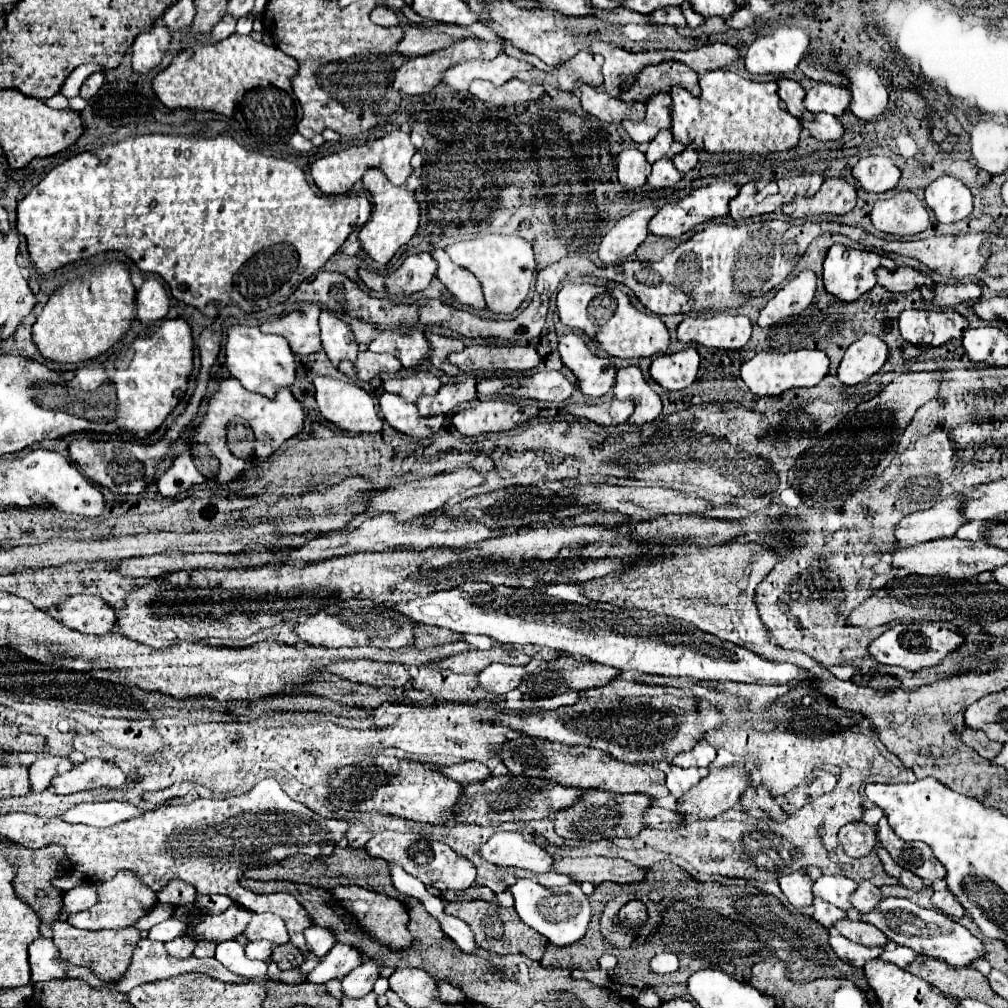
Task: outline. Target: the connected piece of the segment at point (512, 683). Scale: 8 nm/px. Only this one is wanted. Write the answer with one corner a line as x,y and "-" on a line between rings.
490,664
486,670
478,674
478,686
502,696
510,690
514,690
520,684
520,678
524,678
526,668
522,666
504,666
504,664

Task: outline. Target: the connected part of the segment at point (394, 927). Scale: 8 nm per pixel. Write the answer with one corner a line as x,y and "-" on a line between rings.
338,886
332,888
332,894
336,894
336,900
354,914
354,918
360,922
360,926
364,926
364,930
384,942
386,946
392,946
392,950
400,950
400,948
408,948
412,942
412,936
408,932
408,908
398,902
396,898
390,898
386,894
380,892
372,892
372,890
364,890
360,886

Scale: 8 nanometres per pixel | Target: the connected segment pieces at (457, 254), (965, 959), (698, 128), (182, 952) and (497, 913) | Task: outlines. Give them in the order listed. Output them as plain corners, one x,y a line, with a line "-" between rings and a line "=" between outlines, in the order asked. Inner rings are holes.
486,234
474,240
456,242
446,248
450,260
468,272
472,272
484,292
488,310
496,314
512,314
528,296
530,282
534,276
536,260
532,254
532,244
520,236
500,236
500,234
=
884,898
872,914
860,914
860,920
872,922
876,928
880,928
888,940
896,940
900,946
908,946
918,954
940,958
952,966
968,966
974,960
984,958
986,950
982,940
972,936
964,926
948,918
946,914
930,908
922,908
910,900
902,898
=
714,70
700,76
700,98
674,86
672,96
672,134
684,146
694,144
704,152
758,154
784,152
798,146
802,126
788,112
780,110
776,82
752,82
730,70
=
180,936
180,938
176,938
176,940
166,942
164,946
166,946
166,950
168,950
170,956
182,960
182,958
190,958
192,946
196,946
196,942
194,942
192,938
188,938
188,936
=
472,900
472,902
448,902
446,904
446,914
460,918
462,922
466,922
470,926
470,930
474,932
474,940
480,948
496,952
496,954
524,954
530,960
540,960
546,948
546,942
542,934
536,934
536,930
532,930
530,926
526,926
524,922
520,922
518,914
514,908
504,908
500,904
492,904
492,902
482,902
482,900

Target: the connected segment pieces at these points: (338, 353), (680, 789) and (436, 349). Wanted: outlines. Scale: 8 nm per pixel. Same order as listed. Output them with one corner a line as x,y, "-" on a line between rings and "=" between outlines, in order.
332,312
320,314
320,340
332,366
338,368
342,360
356,362
358,344
354,340
354,334
348,328
348,324
342,322
336,314
=
670,766
666,772
668,778
668,790
680,798
684,792
688,792
688,788
696,786
696,782
702,780
702,772
698,768
680,768
680,766
=
426,330
426,340
428,340
430,348
432,348
432,356
430,356
432,366
442,370
446,376
458,376
460,370
456,370
456,366
452,366
448,362
448,354
460,352
464,348
462,340
446,338
446,336
440,336
440,334
432,334
430,330

